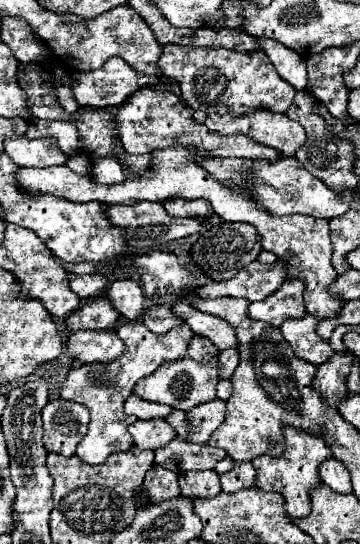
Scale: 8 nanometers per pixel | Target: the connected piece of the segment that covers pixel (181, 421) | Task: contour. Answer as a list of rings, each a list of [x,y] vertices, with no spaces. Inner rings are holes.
[[[172,410],[172,416],[166,416],[164,420],[168,420],[168,424],[172,424],[172,428],[178,432],[180,438],[186,436],[186,432],[188,432],[188,418],[186,418],[186,412]]]

